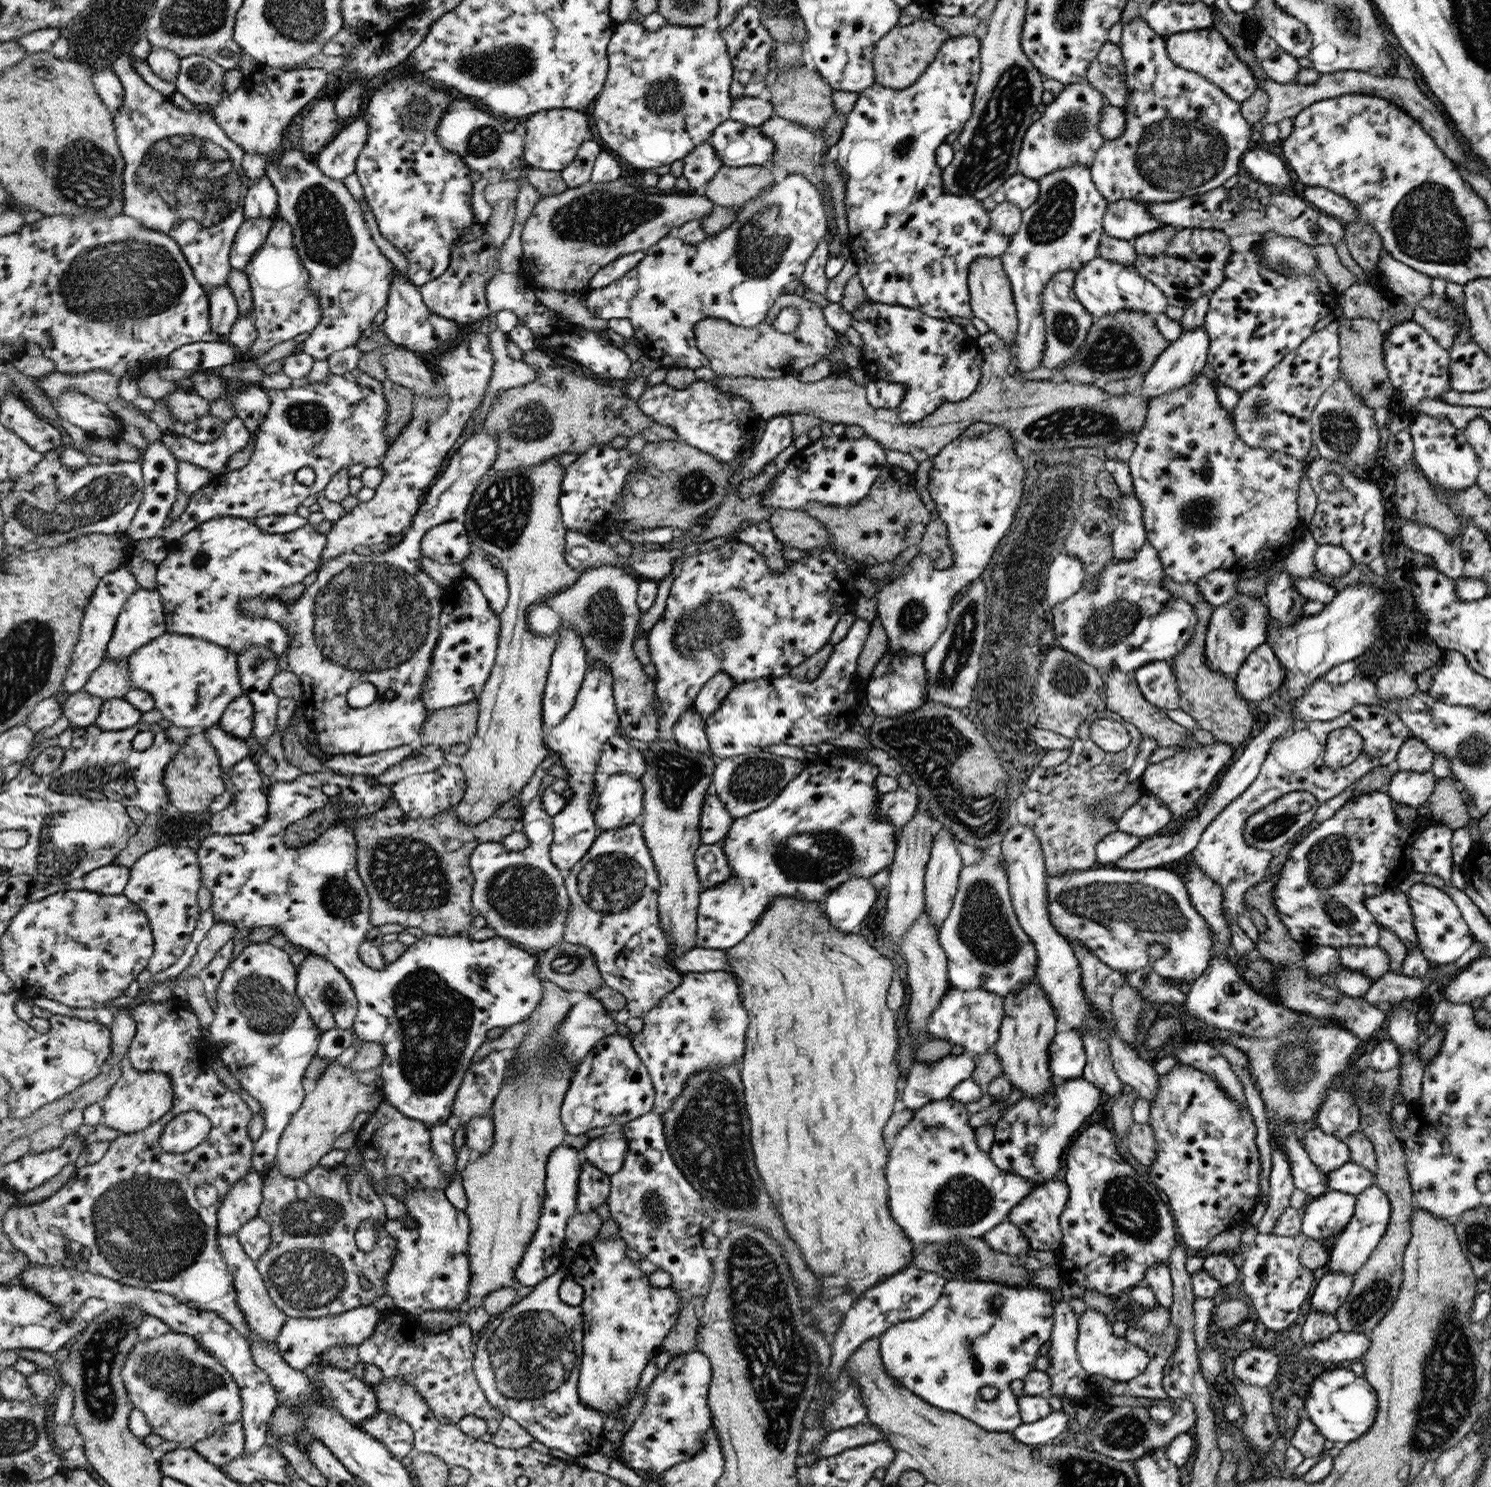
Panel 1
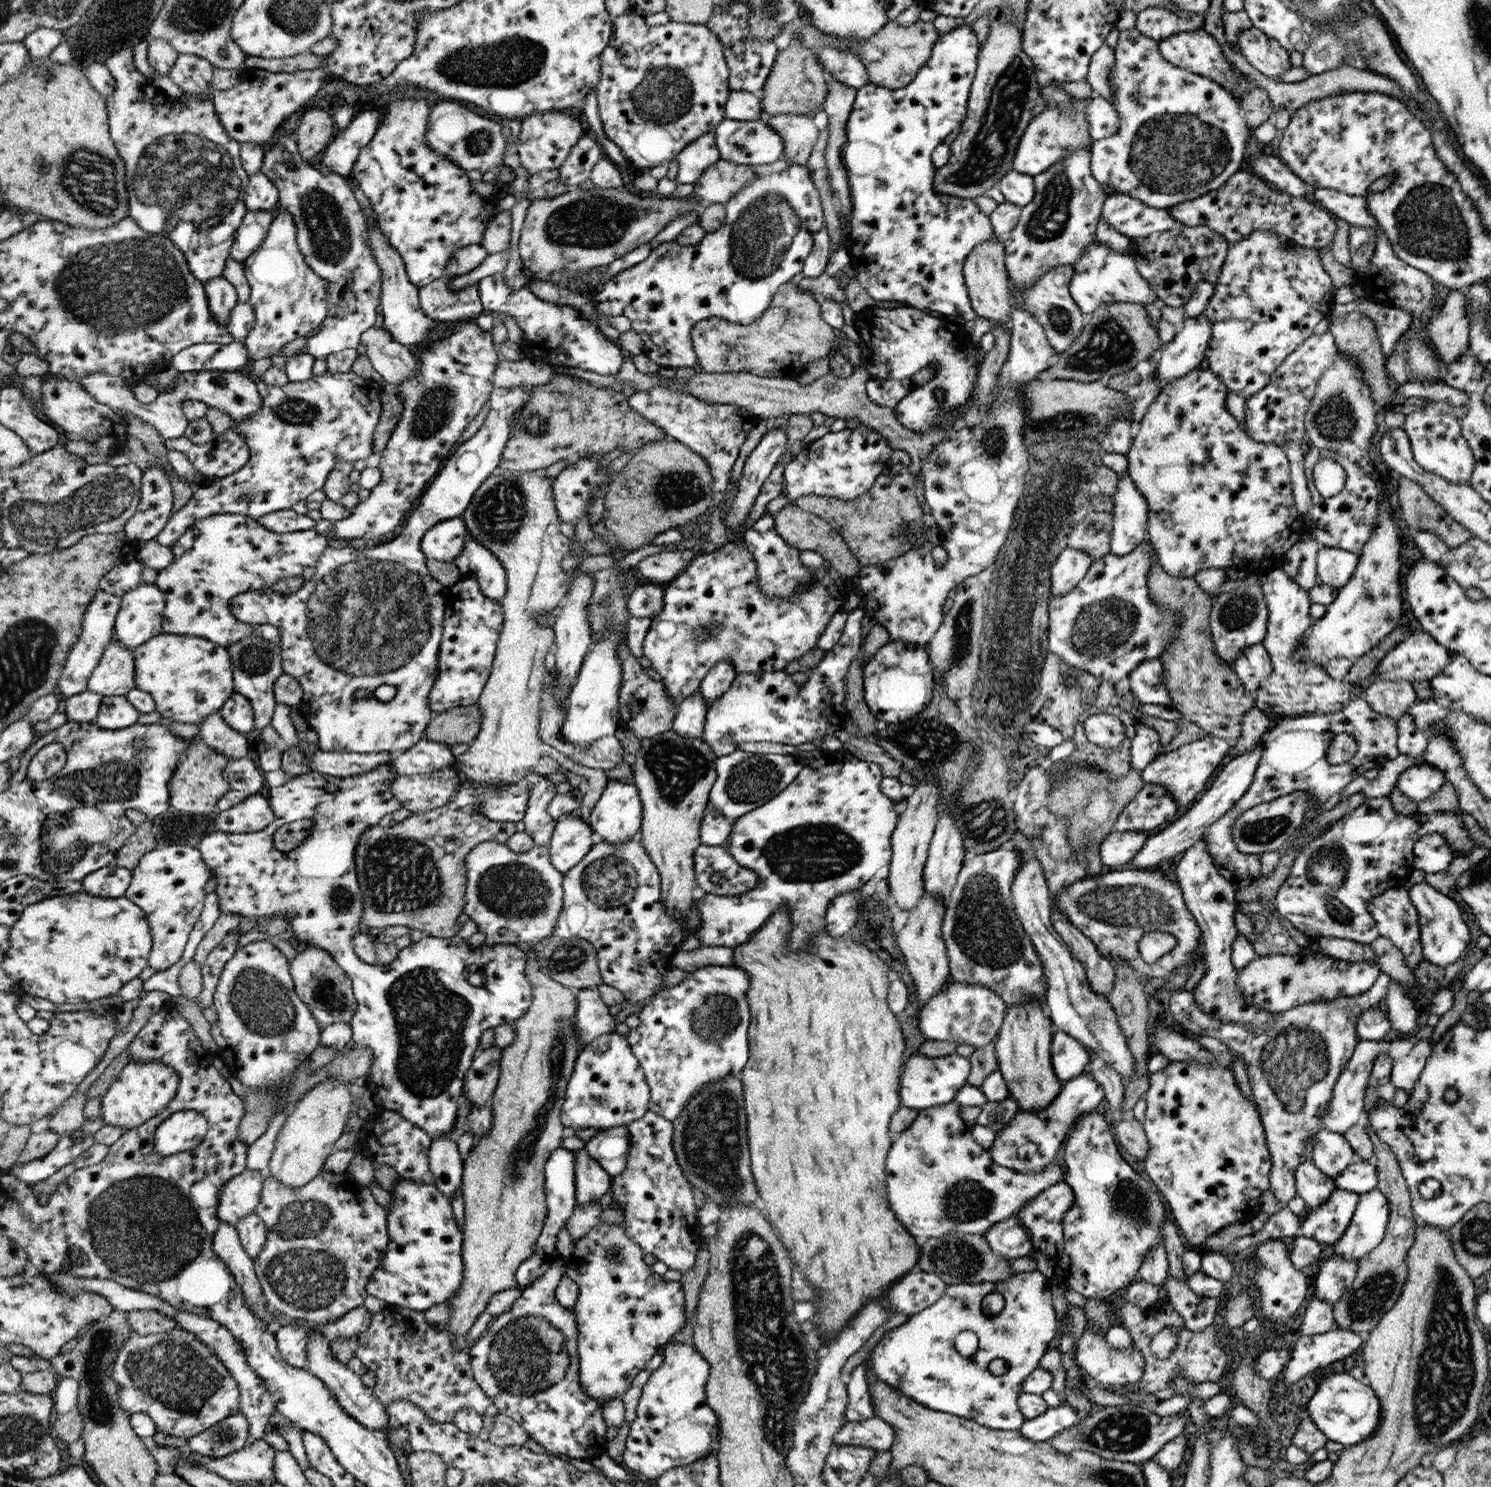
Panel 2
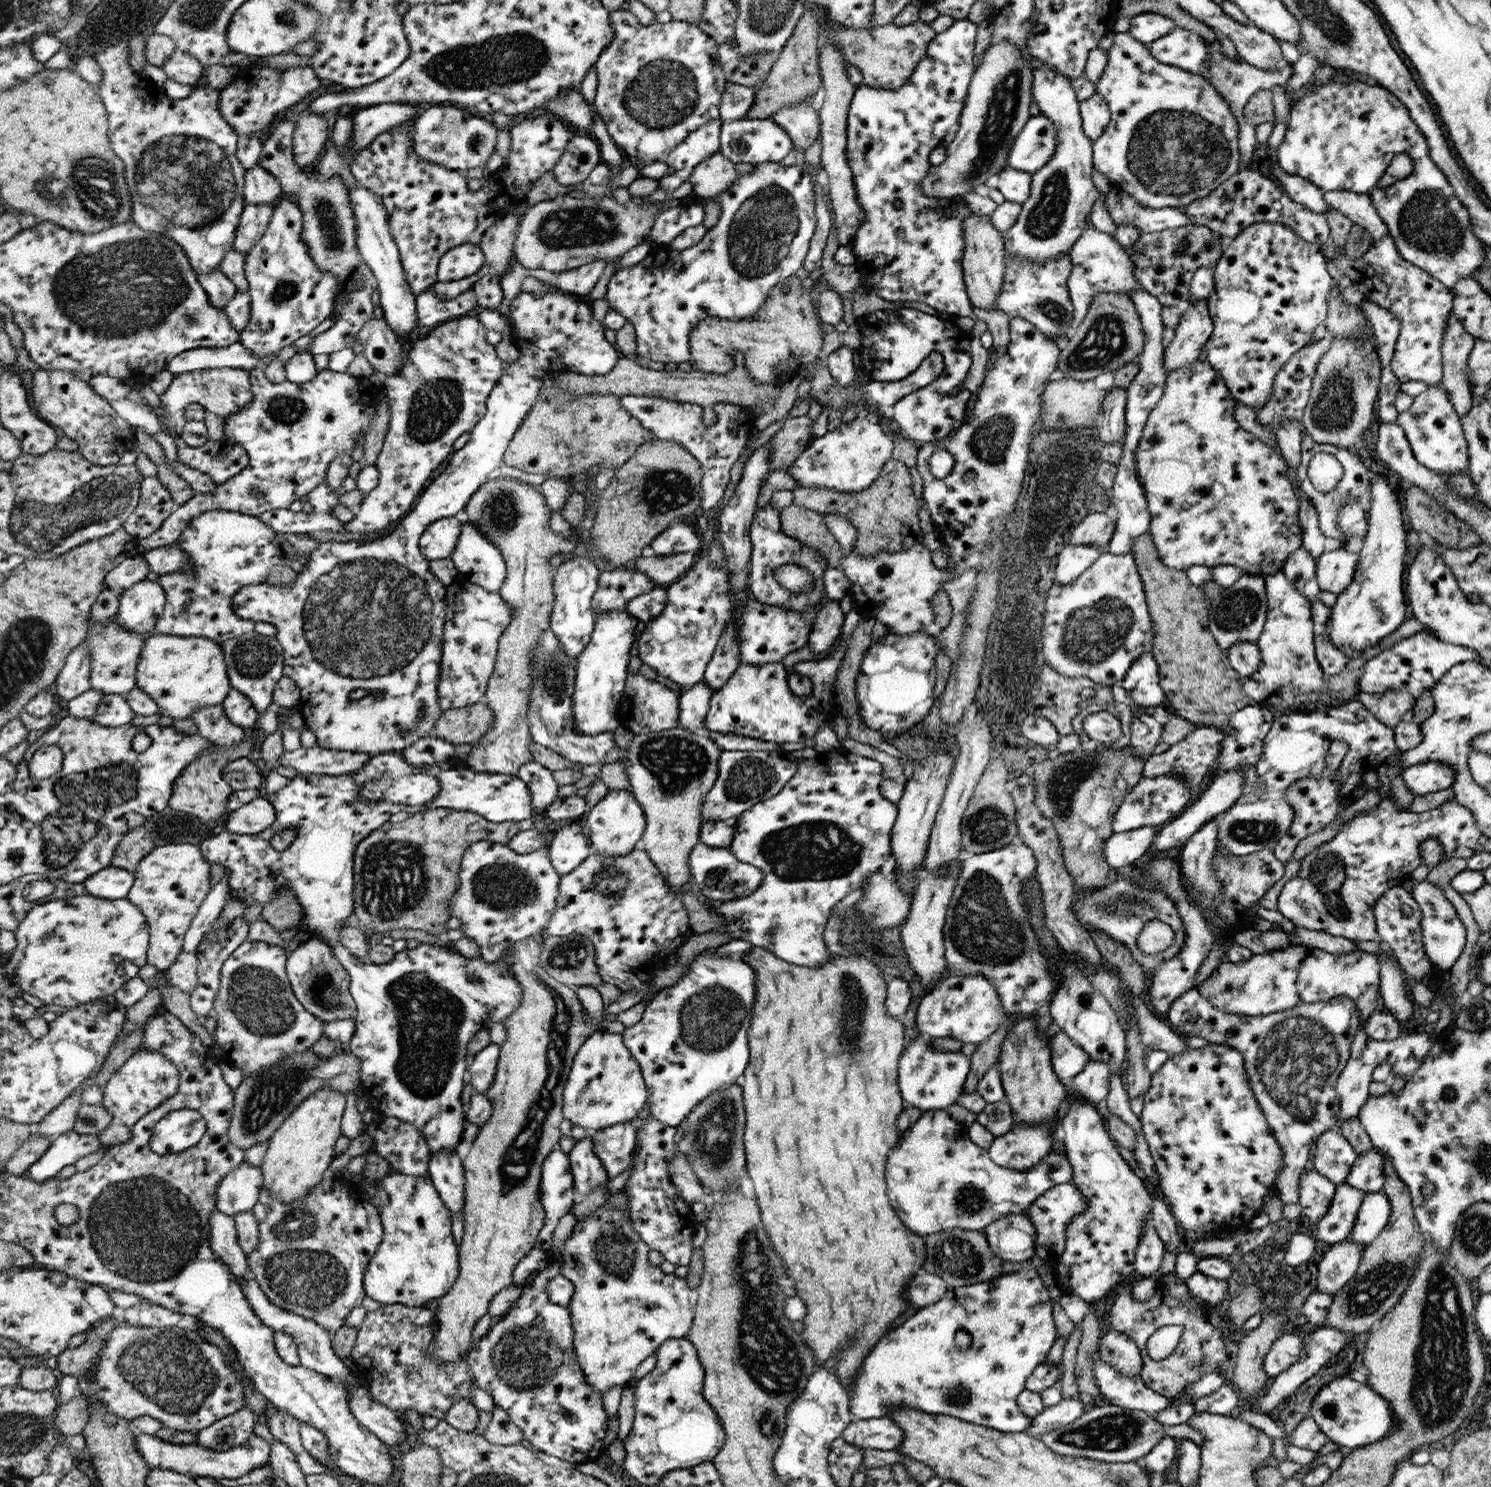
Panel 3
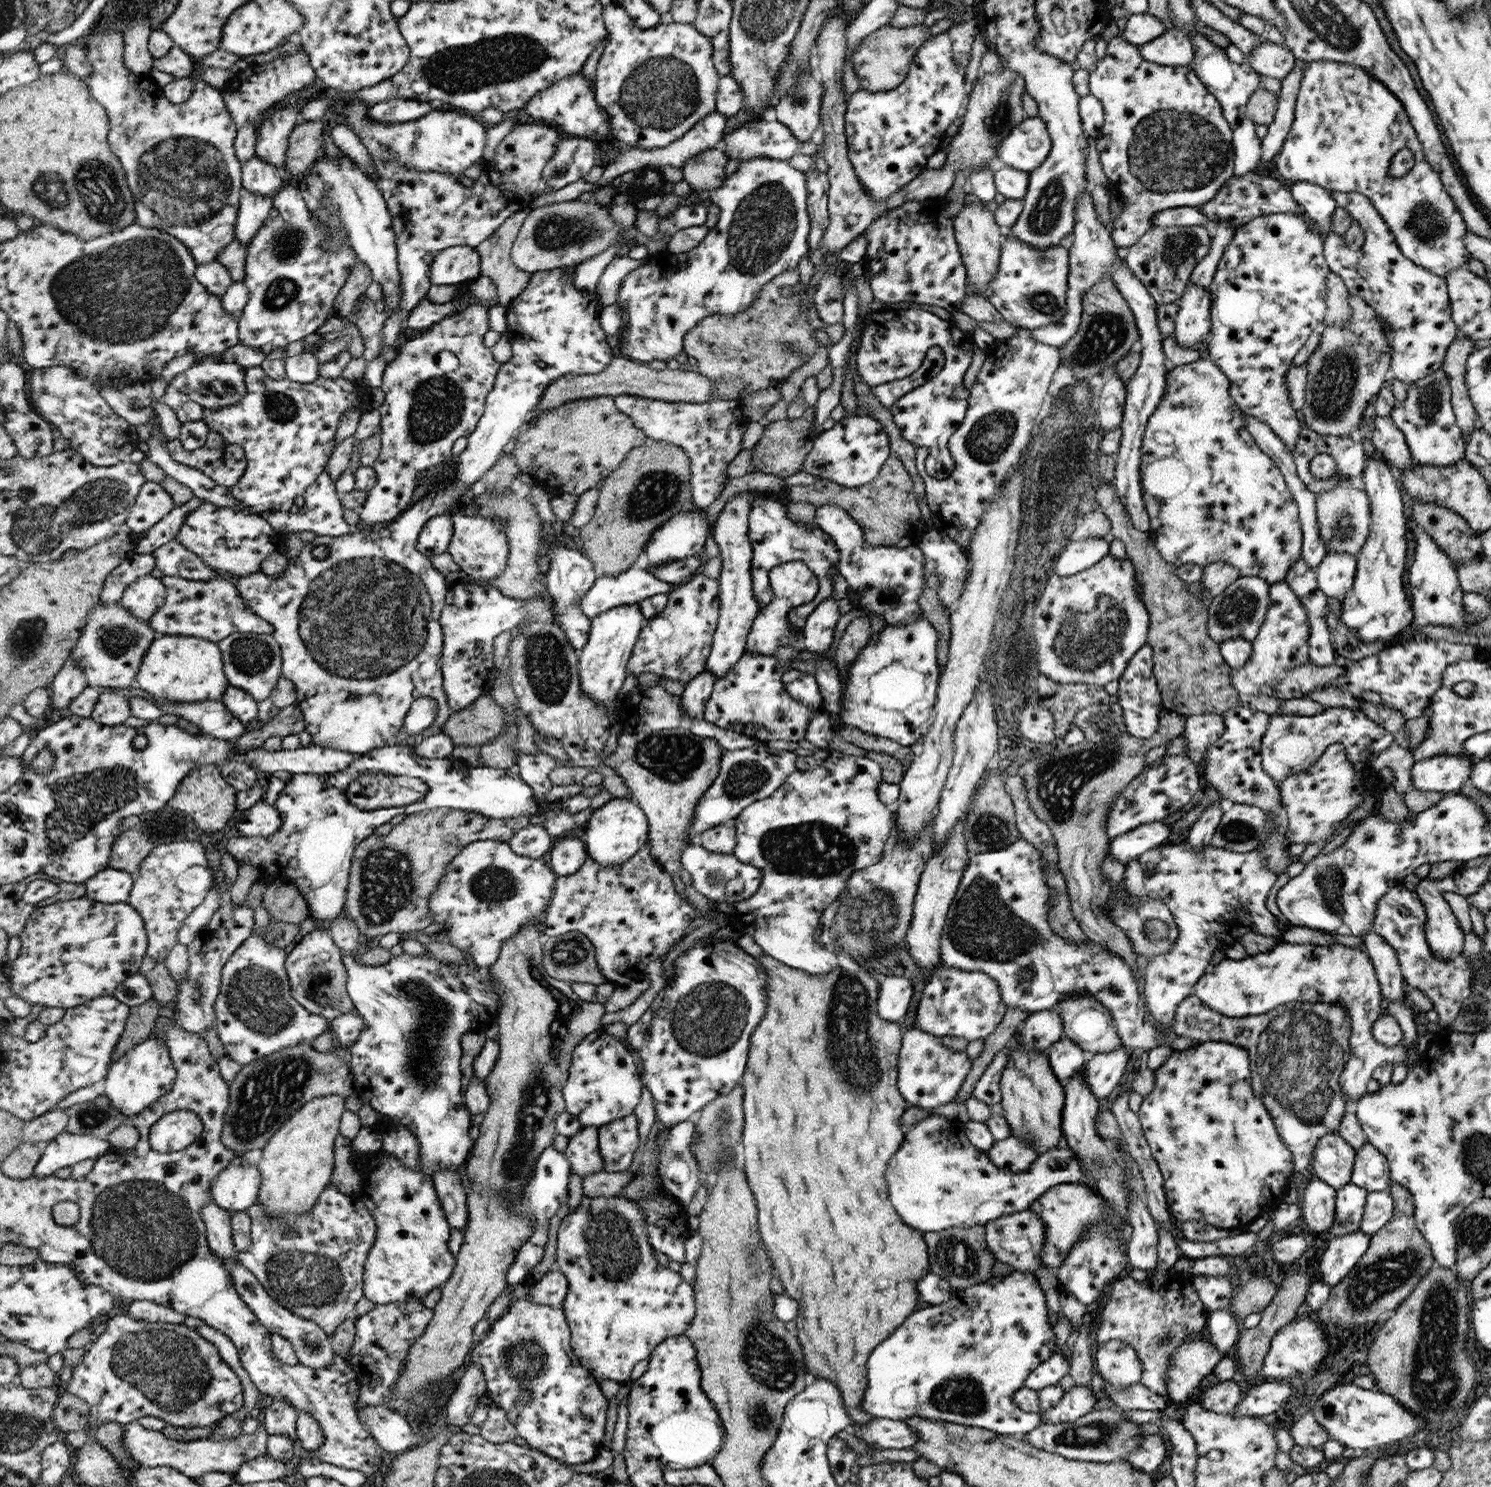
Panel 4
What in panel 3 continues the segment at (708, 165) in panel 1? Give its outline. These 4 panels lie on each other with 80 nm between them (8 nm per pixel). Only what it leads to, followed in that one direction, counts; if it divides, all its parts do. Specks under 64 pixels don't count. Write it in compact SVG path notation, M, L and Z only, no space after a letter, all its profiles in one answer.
M718 118L688 135L672 153L668 154L666 164L675 170L674 174L664 176L661 181L662 190L671 194L684 182L688 182L691 174L695 172L694 168L720 152L721 130L722 120Z

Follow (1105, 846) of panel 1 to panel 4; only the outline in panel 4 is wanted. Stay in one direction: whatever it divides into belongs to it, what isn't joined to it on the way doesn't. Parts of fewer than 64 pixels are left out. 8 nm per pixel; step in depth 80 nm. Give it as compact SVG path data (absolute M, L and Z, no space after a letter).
M1164 820L1142 824L1129 833L1121 834L1109 841L1110 854L1114 854L1122 863L1132 862L1141 854L1158 847L1170 840L1171 825L1166 825Z

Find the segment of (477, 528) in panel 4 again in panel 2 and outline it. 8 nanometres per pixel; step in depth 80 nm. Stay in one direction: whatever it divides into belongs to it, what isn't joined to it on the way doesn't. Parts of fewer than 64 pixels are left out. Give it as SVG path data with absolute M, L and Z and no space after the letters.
M472 536L466 538L466 548L453 563L463 577L480 583L481 590L492 600L502 603L507 589L507 574L502 563Z

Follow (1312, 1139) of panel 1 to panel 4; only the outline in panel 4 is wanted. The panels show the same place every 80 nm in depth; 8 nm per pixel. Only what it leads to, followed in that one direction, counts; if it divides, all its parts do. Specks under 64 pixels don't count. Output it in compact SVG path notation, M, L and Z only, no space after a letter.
M1338 1133L1325 1134L1318 1140L1311 1161L1314 1174L1338 1190L1351 1182L1355 1151Z

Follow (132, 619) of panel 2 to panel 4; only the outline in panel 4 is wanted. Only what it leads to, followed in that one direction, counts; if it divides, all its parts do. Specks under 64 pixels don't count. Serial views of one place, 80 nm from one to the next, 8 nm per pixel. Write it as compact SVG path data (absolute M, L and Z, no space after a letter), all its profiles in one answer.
M149 574L140 577L138 582L126 589L122 603L126 608L130 608L134 617L142 621L151 621L165 606L168 595L168 587L162 582L162 578Z

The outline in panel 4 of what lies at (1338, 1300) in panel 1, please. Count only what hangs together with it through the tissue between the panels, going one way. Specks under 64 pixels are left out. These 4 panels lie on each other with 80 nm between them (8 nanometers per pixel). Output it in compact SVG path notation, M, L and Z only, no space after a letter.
M1360 1230L1329 1239L1320 1259L1321 1280L1332 1287L1346 1278L1367 1251L1370 1239Z

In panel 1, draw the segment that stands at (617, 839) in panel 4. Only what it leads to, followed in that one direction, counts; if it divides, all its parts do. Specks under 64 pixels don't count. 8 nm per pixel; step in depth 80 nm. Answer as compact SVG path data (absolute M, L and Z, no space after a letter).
M618 773L604 777L599 793L599 805L594 811L597 826L602 830L614 830L638 821L645 806L645 787L640 779L626 773Z

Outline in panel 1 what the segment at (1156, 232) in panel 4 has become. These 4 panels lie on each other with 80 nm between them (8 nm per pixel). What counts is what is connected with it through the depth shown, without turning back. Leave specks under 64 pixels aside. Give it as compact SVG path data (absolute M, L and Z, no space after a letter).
M1180 228L1169 240L1166 252L1138 254L1134 266L1138 275L1161 290L1170 306L1186 309L1203 294L1210 295L1220 287L1224 281L1224 267L1232 253L1230 238L1222 230Z

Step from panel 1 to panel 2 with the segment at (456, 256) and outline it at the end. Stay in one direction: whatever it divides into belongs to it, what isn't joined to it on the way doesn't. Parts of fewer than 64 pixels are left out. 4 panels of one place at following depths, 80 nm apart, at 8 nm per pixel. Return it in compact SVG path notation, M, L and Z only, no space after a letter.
M442 276L429 285L423 286L420 289L421 310L438 322L476 320L480 314L486 312L478 295L478 283L454 291L450 289L450 282L453 282L454 279L454 277Z

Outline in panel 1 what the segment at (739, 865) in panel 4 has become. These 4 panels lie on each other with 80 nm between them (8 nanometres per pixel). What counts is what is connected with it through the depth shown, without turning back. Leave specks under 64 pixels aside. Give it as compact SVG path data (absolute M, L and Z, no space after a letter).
M702 844L696 852L696 865L698 878L705 889L722 886L728 880L735 878L722 845Z

